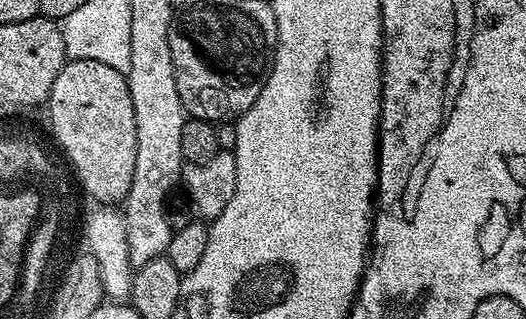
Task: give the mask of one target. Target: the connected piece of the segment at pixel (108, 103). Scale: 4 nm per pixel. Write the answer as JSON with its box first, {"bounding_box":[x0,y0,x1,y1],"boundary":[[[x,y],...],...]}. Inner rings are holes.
{"bounding_box":[47,59,137,204],"boundary":[[[69,59],[61,68],[59,77],[55,77],[55,85],[51,85],[47,102],[53,106],[53,120],[57,135],[60,135],[66,151],[69,151],[73,161],[77,163],[77,169],[81,172],[85,186],[89,187],[94,195],[120,204],[131,189],[131,181],[135,177],[135,149],[137,148],[135,109],[131,105],[126,72],[111,69],[111,65],[103,65],[103,61]]]}

